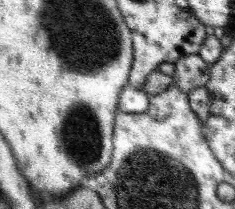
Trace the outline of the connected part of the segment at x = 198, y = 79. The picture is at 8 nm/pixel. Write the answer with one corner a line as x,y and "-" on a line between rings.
198,54
175,61
175,73
172,75
174,85
189,95
193,89
207,84
210,66

